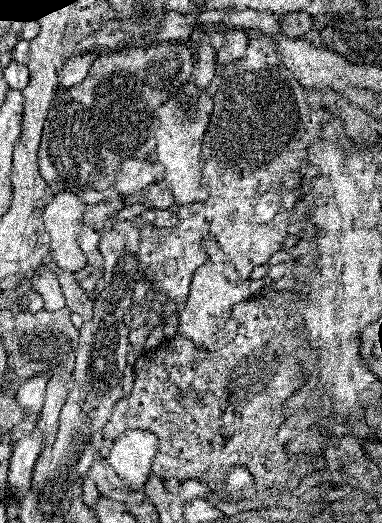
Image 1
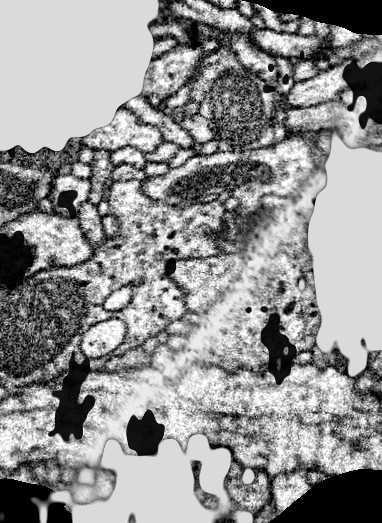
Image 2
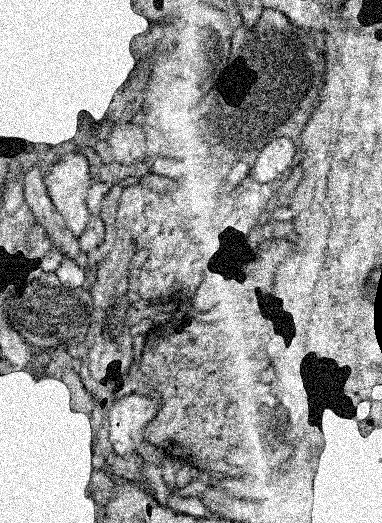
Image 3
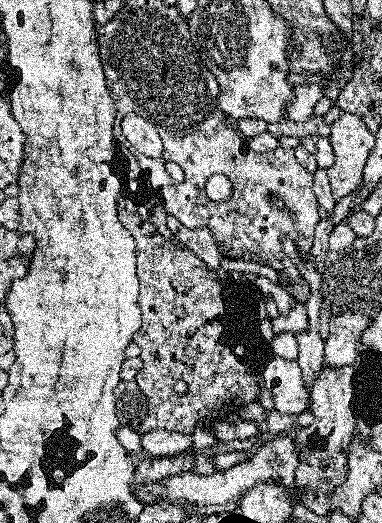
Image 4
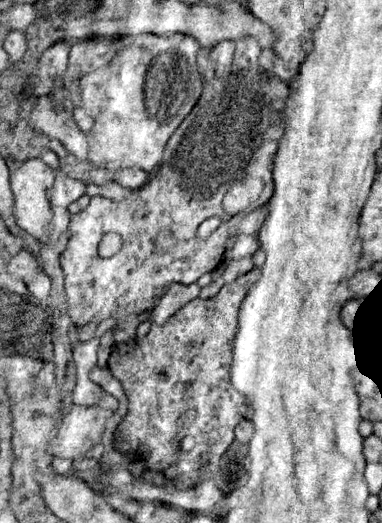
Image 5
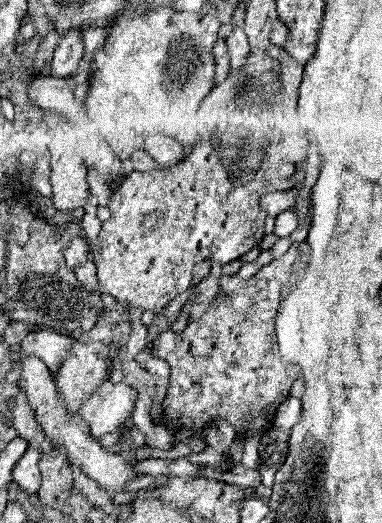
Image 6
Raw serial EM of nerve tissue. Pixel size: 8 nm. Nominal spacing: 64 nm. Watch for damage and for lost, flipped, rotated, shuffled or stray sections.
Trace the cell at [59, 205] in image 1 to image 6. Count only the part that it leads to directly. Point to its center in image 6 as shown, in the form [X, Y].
[69, 184]

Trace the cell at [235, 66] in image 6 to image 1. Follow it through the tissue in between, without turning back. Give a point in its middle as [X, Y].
[237, 42]

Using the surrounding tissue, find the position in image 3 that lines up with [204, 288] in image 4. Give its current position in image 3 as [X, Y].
[207, 331]

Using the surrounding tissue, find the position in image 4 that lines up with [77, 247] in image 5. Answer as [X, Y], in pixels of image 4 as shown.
[304, 200]

